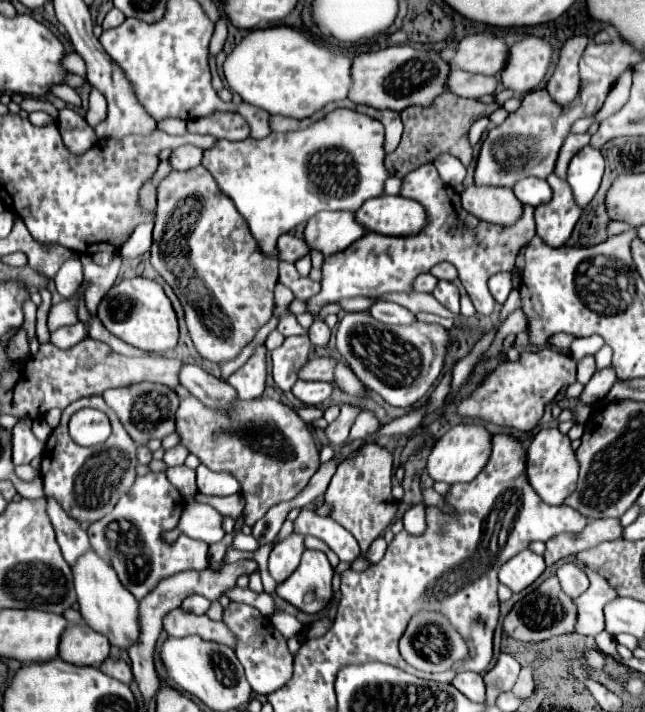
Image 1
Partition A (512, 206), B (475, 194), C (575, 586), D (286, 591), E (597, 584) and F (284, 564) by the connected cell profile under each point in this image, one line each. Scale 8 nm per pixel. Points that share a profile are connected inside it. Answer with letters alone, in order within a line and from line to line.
A B
C
D
E
F

